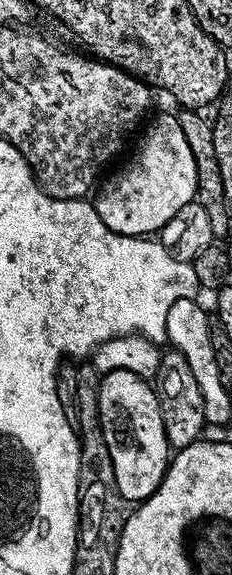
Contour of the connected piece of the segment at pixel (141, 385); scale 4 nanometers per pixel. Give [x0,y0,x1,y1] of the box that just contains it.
[98,371,172,503]

